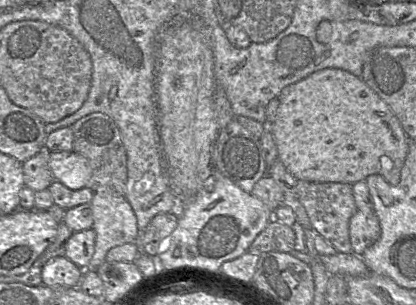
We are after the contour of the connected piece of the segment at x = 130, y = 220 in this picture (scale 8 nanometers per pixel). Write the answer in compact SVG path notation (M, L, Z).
M96 190L90 204L96 240L88 268L81 268L83 270L96 270L106 261L110 249L134 242L138 236L136 215L124 195L112 190Z

